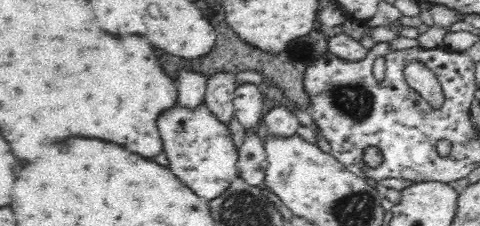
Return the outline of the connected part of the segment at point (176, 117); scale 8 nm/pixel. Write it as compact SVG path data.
M206 100L200 101L196 106L176 102L162 109L158 116L158 130L169 167L198 196L211 201L220 196L238 176L238 146L232 139L228 123L212 111Z

